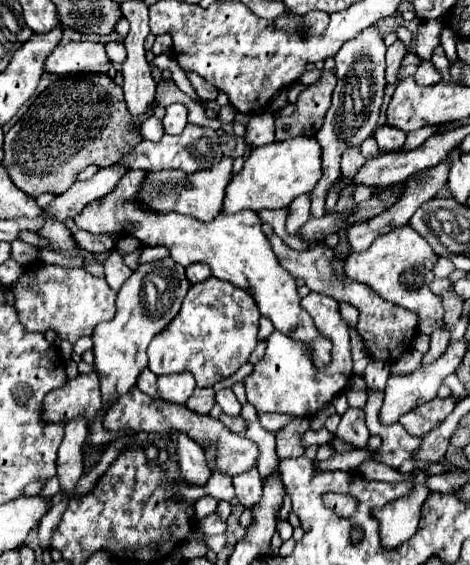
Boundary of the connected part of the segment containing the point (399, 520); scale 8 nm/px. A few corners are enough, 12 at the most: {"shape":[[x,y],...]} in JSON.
{"shape":[[419,467],[411,493],[387,503],[379,519],[383,549],[417,533],[421,507],[431,495]]}

